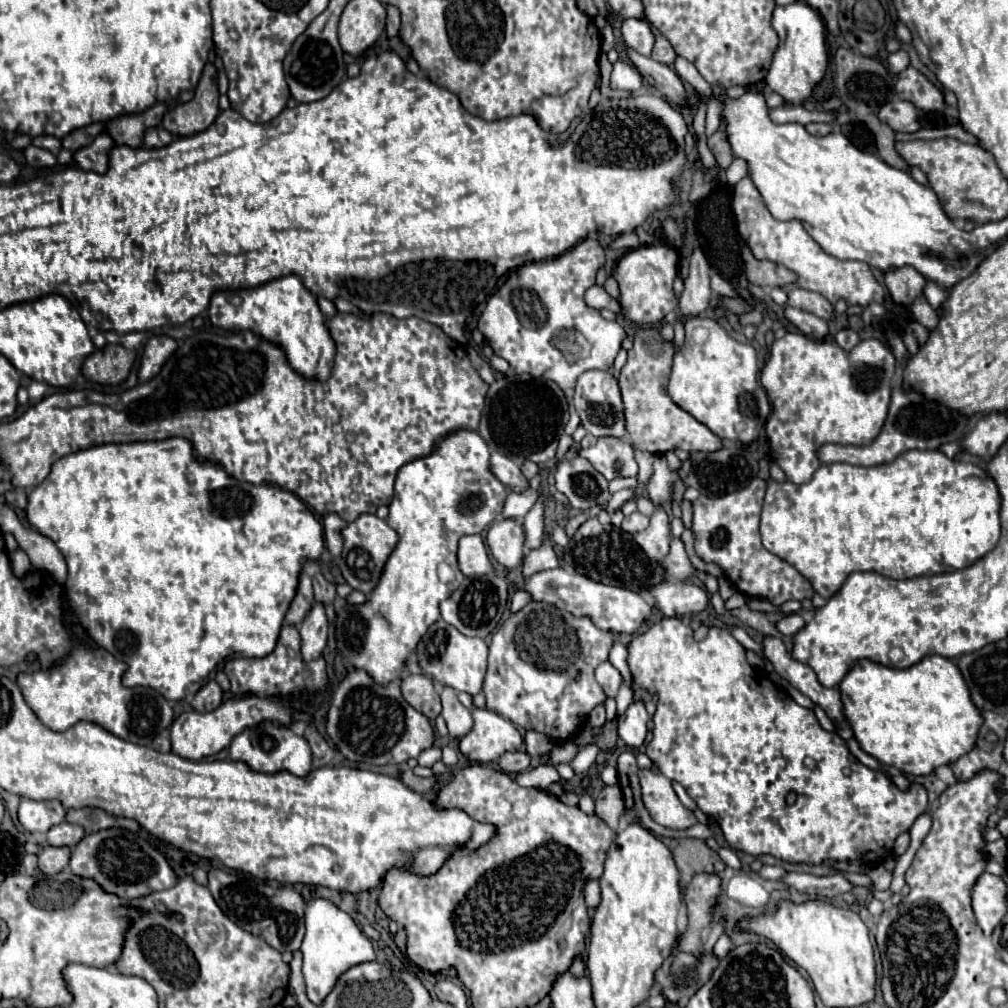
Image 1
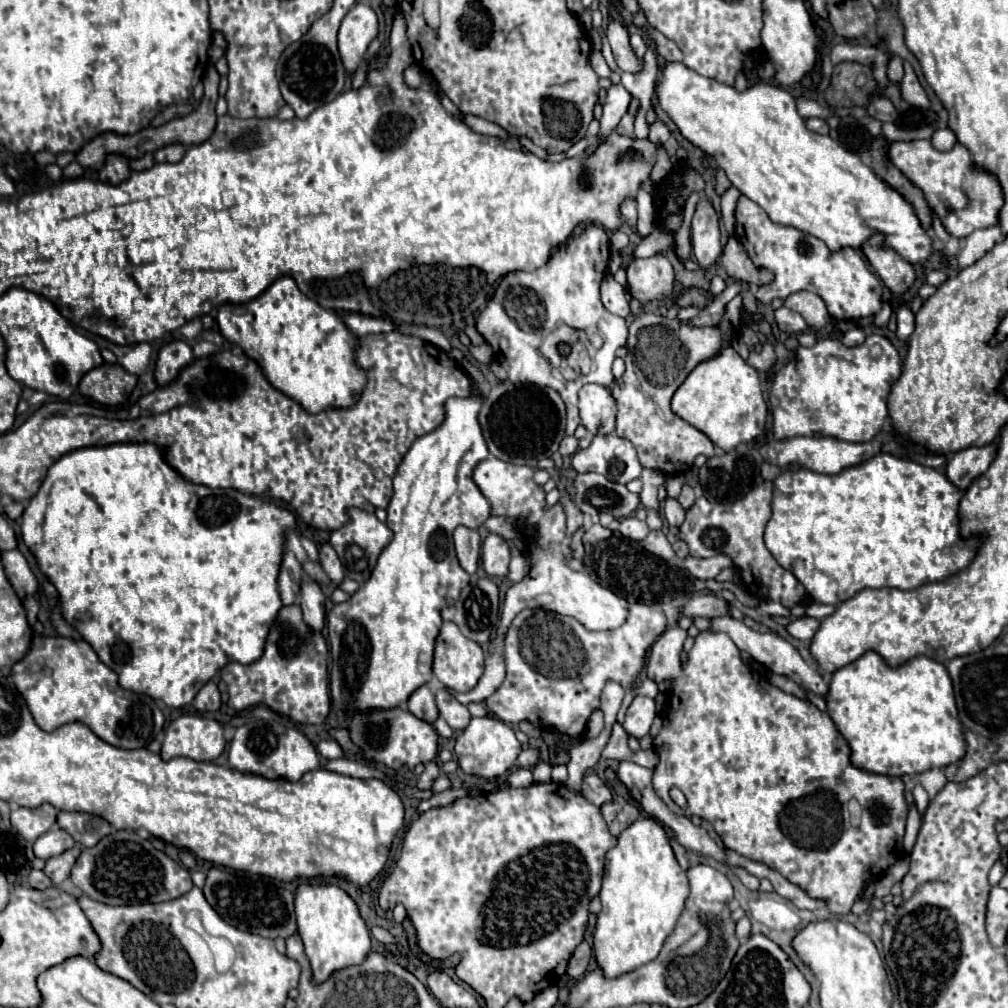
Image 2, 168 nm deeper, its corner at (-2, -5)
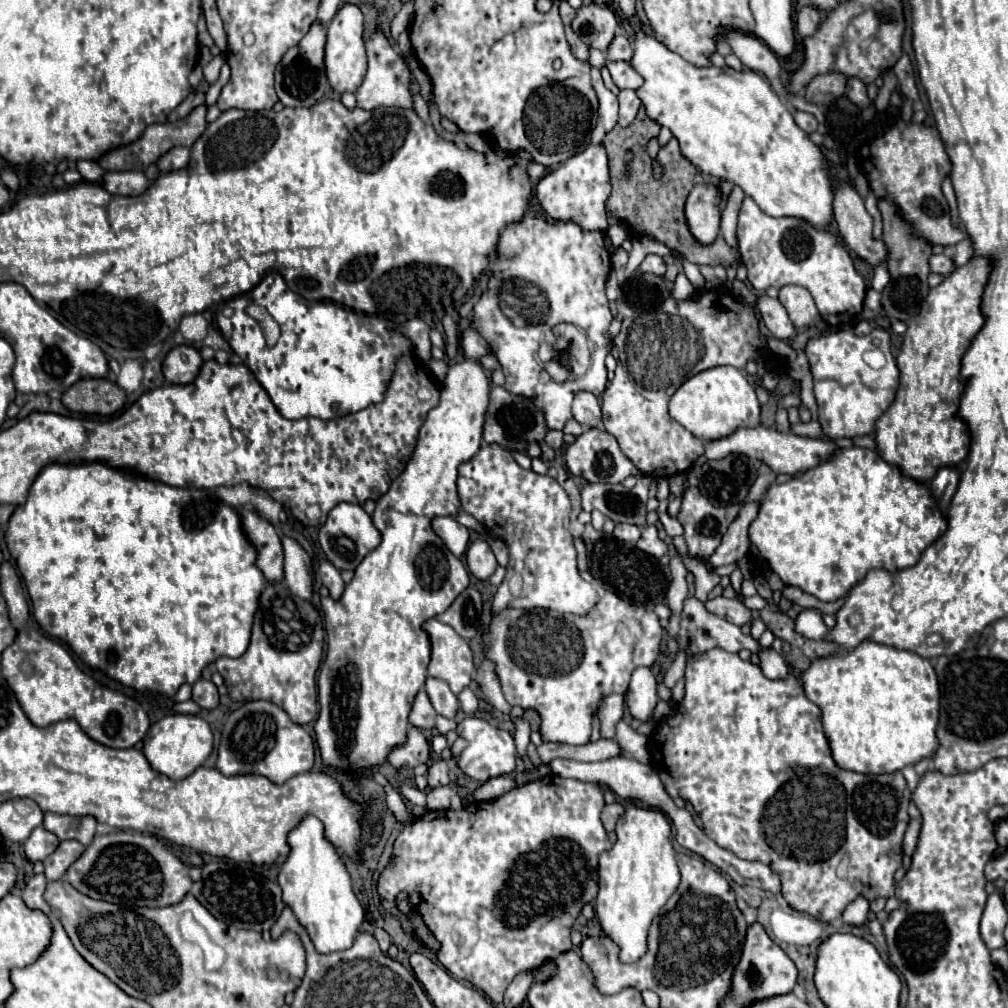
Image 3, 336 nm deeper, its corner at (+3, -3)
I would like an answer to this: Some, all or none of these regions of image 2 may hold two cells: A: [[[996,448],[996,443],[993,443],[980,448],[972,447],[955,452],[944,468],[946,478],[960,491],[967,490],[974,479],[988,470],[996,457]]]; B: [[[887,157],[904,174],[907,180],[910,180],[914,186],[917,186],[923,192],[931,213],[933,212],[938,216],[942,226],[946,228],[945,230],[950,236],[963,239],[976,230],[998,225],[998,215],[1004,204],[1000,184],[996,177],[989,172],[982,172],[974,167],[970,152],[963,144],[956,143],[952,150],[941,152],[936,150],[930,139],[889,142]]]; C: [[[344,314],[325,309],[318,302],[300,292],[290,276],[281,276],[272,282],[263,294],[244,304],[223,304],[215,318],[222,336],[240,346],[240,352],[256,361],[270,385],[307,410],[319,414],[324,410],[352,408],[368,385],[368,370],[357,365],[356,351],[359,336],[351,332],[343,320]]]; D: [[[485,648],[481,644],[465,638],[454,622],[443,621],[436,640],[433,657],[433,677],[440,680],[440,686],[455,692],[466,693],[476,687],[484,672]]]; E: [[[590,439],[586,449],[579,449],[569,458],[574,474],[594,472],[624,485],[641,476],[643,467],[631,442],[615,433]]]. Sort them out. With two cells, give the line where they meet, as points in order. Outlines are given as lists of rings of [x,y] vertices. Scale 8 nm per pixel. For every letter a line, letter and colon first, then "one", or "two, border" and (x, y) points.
A: one
B: one
C: one
D: one
E: one

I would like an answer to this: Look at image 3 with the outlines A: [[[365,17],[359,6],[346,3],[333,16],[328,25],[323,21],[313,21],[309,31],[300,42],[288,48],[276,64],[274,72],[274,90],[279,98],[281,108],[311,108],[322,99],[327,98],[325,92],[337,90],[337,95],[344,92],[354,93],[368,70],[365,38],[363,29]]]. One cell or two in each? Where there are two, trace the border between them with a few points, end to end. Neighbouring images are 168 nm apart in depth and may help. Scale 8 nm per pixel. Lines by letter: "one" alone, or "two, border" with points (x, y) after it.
A: two, border (328, 25), (326, 28), (324, 59), (326, 79), (331, 91)

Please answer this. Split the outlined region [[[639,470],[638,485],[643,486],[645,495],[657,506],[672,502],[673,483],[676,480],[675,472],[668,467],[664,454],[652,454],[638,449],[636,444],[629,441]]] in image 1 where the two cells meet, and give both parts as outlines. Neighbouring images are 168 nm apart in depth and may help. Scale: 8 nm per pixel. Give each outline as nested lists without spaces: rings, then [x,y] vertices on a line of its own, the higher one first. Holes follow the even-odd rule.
[[[629,441],[629,444],[633,448],[636,462],[639,465],[637,474],[638,485],[644,486],[644,484],[649,481],[650,476],[652,476],[653,460],[655,459],[655,454],[638,449],[636,444],[631,441]]]
[[[655,454],[653,460],[652,476],[643,489],[645,495],[657,506],[663,506],[672,502],[673,483],[676,480],[675,472],[668,467],[664,454]]]

